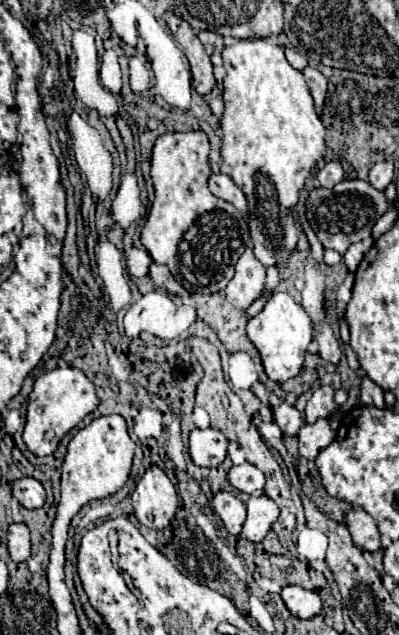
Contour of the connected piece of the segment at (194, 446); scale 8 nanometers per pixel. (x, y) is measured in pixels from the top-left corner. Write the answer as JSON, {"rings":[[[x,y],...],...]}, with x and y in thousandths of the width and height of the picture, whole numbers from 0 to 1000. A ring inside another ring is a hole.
{"rings":[[[484,676],[474,682],[474,717],[494,735],[544,735],[569,717],[569,691],[544,676]]]}

